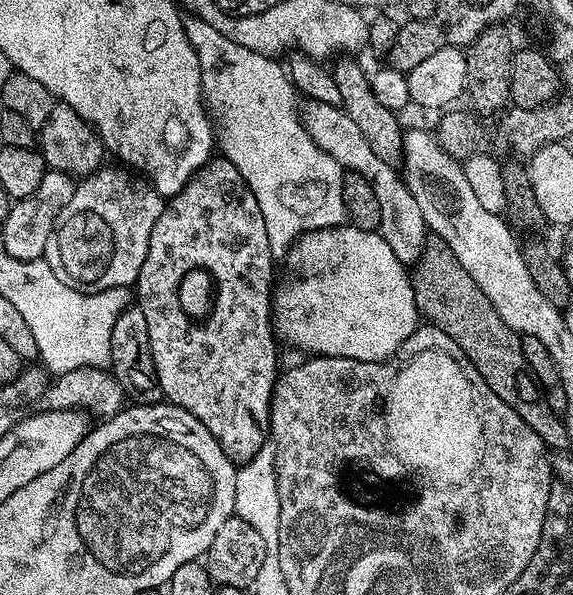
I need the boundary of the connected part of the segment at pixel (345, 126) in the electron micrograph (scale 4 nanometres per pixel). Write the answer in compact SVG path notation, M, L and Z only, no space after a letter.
M311 100L301 110L301 126L310 138L344 171L359 174L369 180L369 188L377 195L377 204L381 204L381 224L377 233L389 244L393 256L404 264L414 264L421 256L429 237L427 222L421 216L421 208L417 208L417 200L413 200L413 192L403 182L402 173L392 163L381 160L373 148L369 148L369 140L358 128L353 119L340 107Z

